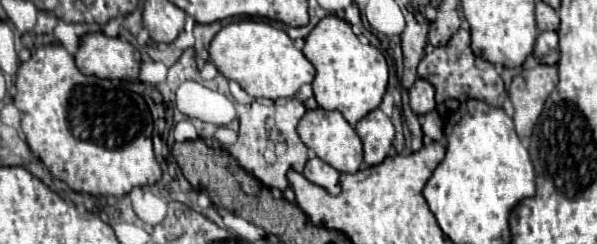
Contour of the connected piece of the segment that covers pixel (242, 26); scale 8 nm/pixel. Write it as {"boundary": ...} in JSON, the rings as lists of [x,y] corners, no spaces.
{"boundary":[[[239,21],[223,27],[211,41],[209,57],[221,75],[237,81],[255,99],[293,97],[301,85],[311,83],[315,77],[315,67],[295,49],[289,35],[263,21]]]}

